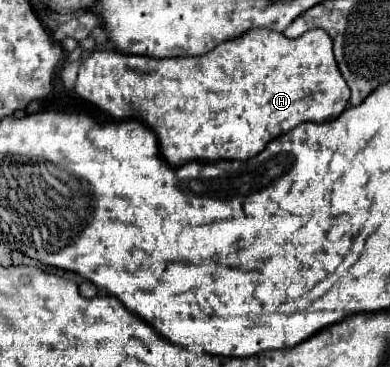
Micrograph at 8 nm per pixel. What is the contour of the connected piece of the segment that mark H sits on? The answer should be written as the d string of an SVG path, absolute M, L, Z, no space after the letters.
M255 27L239 39L221 43L199 57L153 59L147 55L127 55L115 49L93 51L79 67L75 93L115 119L141 117L147 111L147 125L159 135L161 155L173 167L185 161L245 161L299 123L335 119L349 105L347 81L339 73L331 37L323 29L311 29L297 39L287 39L283 33Z

